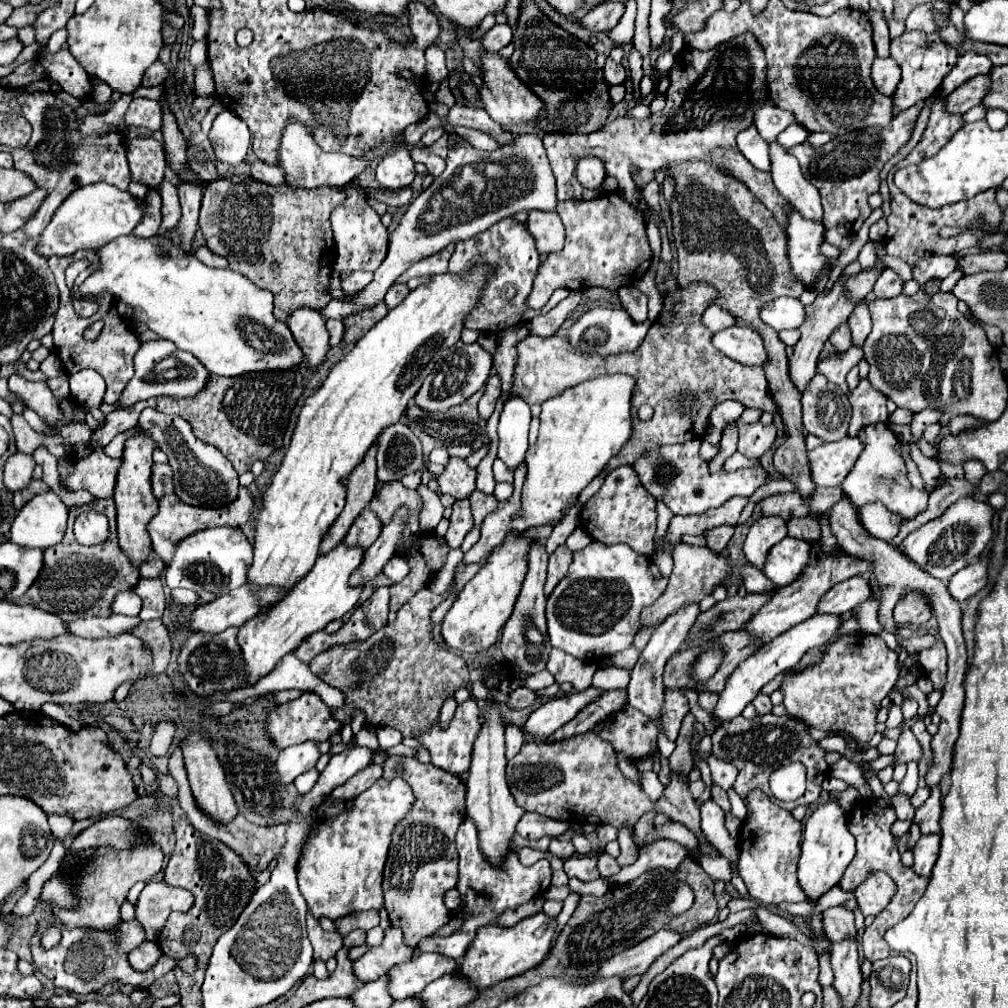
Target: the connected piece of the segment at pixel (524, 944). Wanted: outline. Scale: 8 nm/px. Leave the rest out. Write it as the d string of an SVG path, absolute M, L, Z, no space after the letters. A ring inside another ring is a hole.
M543 912L521 920L513 928L501 928L497 924L481 926L477 930L473 942L469 944L465 956L461 958L457 974L463 976L465 980L471 980L471 984L477 990L483 990L501 980L519 976L543 962L543 958L549 952L553 934L555 934L555 920L549 920L549 916L543 916ZM539 928L543 928L543 930L539 932Z

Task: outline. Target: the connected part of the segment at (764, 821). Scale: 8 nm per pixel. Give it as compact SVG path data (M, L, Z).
M751 792L749 808L751 812L747 814L743 822L743 832L741 832L741 856L739 856L739 874L751 894L751 898L763 902L763 904L779 904L779 902L805 902L806 896L803 896L803 890L799 888L797 882L797 860L801 852L801 822L793 818L791 812L779 808L773 804L763 792Z

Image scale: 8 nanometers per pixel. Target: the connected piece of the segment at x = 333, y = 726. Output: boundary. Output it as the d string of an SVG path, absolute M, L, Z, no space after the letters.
M305 692L287 704L279 704L265 718L265 734L269 736L273 746L279 750L293 746L293 744L307 742L307 740L315 740L315 742L329 740L335 732L339 732L339 728L341 724L333 720L331 708L325 706L323 700L315 692Z

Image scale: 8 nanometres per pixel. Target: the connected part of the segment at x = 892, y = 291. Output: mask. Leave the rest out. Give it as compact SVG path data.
M885 268L885 270L881 272L881 276L877 278L873 292L877 294L877 298L895 298L895 296L901 294L903 284L905 284L905 282L899 278L897 272L893 272L891 268Z

